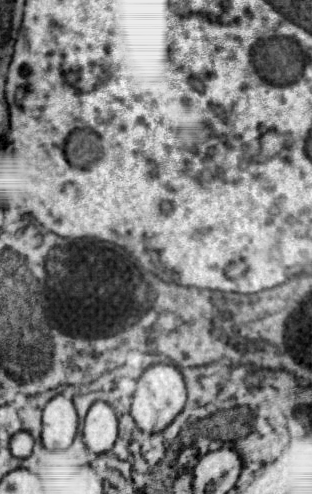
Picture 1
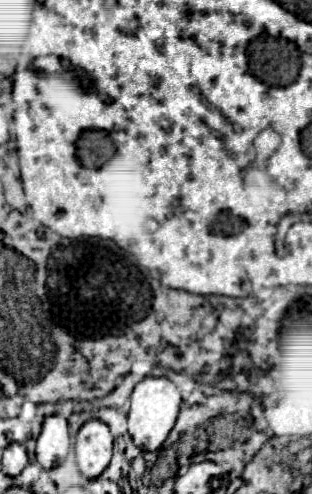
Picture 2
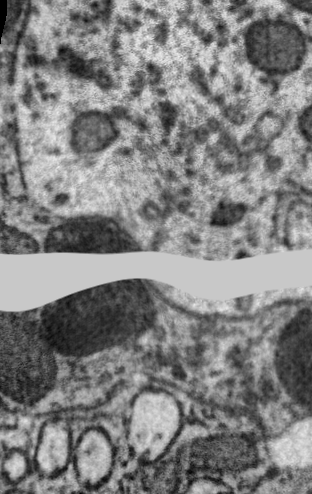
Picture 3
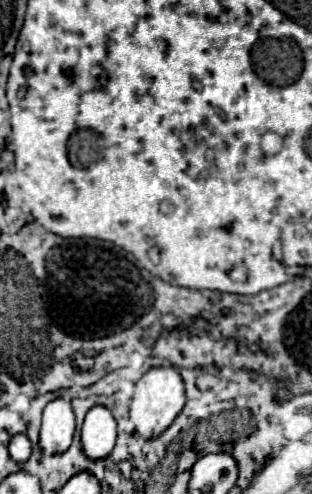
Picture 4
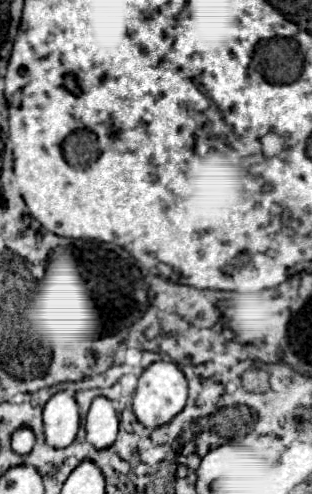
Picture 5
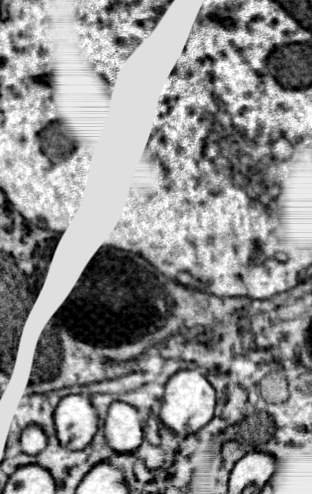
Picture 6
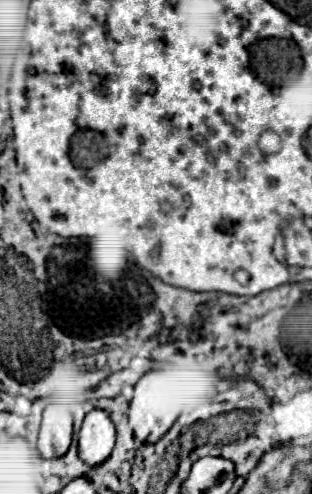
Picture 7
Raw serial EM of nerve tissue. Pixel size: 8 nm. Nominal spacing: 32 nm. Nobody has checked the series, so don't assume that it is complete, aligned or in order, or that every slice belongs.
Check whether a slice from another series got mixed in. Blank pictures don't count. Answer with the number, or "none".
none

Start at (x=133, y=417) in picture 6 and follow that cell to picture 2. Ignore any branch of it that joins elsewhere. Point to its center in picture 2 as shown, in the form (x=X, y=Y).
(x=94, y=449)

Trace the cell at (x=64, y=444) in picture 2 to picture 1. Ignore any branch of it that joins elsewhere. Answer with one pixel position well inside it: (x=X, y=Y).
(x=60, y=419)

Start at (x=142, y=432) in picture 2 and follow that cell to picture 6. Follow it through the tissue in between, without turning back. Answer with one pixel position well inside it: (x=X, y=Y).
(x=190, y=400)

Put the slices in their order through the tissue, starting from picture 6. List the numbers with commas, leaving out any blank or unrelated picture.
6, 5, 1, 4, 7, 3, 2

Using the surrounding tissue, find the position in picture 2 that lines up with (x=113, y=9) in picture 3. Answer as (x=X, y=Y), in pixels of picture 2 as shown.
(x=112, y=20)

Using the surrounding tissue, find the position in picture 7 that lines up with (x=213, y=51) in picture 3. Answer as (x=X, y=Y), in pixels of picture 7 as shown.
(x=212, y=64)

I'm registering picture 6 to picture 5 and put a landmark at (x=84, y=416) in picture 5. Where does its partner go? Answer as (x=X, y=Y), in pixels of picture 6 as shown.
(x=100, y=423)

